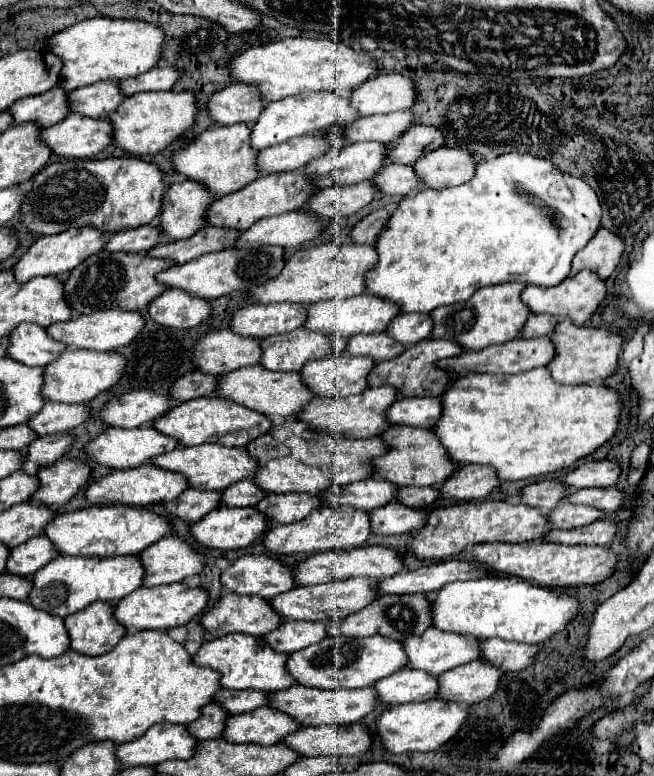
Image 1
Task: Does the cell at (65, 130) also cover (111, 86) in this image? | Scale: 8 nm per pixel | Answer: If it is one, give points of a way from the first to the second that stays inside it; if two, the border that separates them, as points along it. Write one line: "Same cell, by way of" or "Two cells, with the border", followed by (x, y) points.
Two cells, with the border (71, 112), (86, 117), (93, 117), (94, 119), (108, 118)

